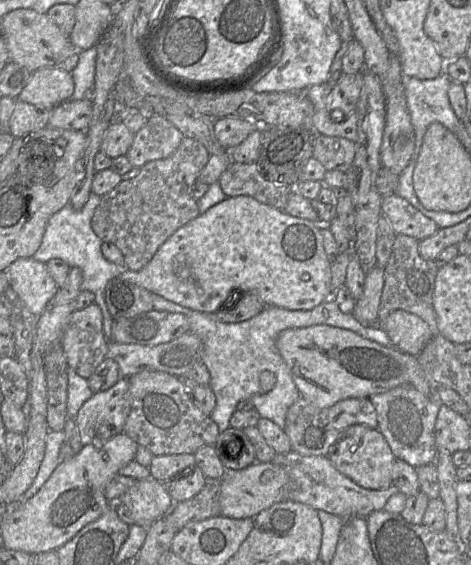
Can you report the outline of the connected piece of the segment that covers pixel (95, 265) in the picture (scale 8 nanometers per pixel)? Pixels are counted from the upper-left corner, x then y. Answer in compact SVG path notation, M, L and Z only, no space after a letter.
M91 192L88 201L82 209L74 209L70 203L53 214L46 225L42 242L38 250L32 256L39 262L46 263L51 259L61 259L70 267L78 267L82 271L81 291L90 291L95 295L94 303L99 306L103 318L103 333L108 341L111 341L113 318L110 315L105 302L105 288L107 283L127 268L118 266L106 260L101 252L103 241L92 229L91 221L95 209L100 203L101 197Z

